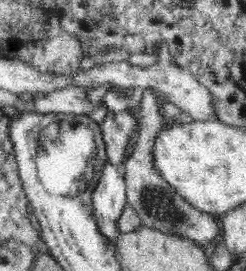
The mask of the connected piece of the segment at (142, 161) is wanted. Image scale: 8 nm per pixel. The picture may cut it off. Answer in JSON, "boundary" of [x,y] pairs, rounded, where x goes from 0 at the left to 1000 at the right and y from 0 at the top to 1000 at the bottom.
{"boundary":[[[614,317],[585,325],[581,358],[573,358],[573,465],[557,542],[549,542],[549,565],[500,609],[512,734],[557,775],[585,838],[634,845],[671,871],[736,878],[825,923],[850,919],[890,875],[902,875],[898,838],[890,823],[874,823],[874,793],[785,760],[760,731],[720,712],[654,635],[638,631],[630,531],[671,465],[646,421],[654,395],[638,373],[642,354],[646,339]]]}

